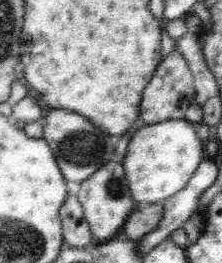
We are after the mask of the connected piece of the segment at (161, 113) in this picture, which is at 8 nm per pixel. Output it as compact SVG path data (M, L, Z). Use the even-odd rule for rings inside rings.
M174 47L173 51L157 66L155 75L150 84L145 87L141 115L146 124L165 122L166 120L185 119L186 112L196 104L196 91L194 79L186 59L180 55L180 51Z

